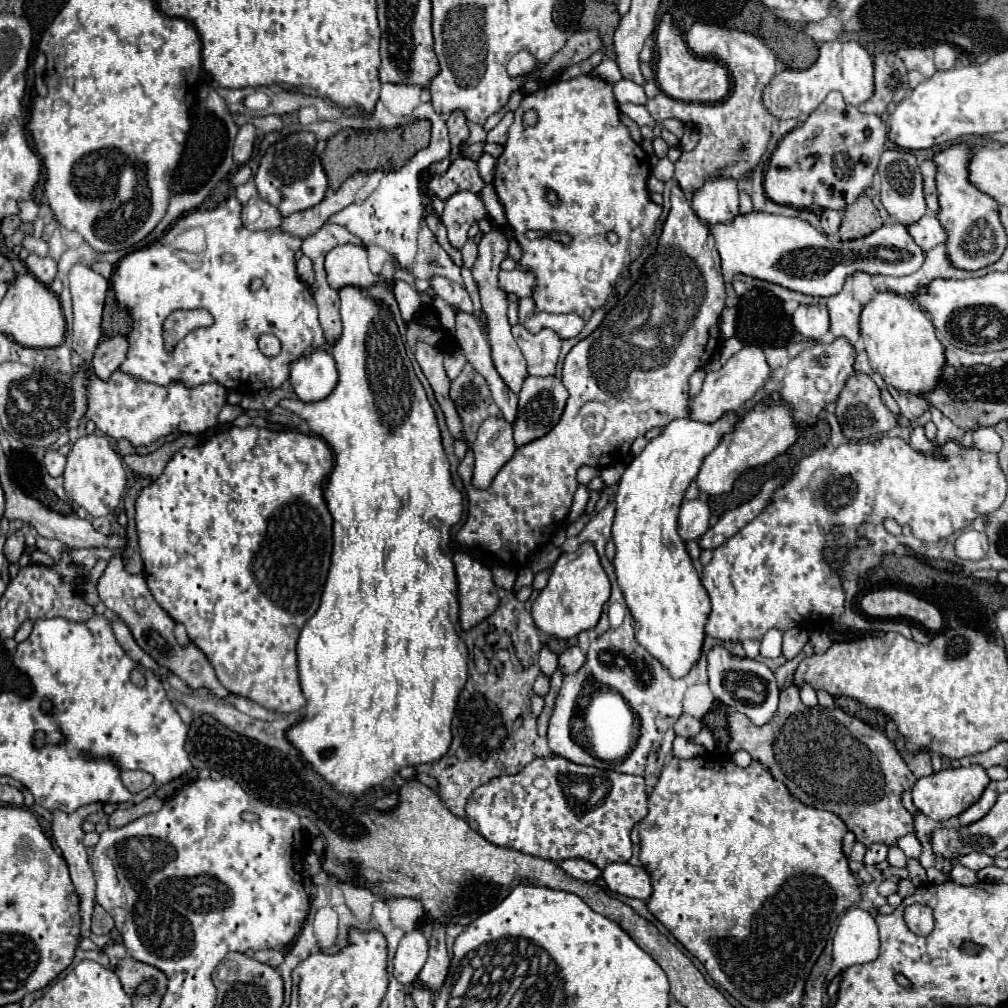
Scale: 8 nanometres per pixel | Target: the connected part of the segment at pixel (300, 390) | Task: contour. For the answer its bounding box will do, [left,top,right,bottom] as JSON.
[290,350,338,402]

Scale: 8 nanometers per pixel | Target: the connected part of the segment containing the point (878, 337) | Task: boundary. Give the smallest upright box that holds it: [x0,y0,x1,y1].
[860,290,944,394]

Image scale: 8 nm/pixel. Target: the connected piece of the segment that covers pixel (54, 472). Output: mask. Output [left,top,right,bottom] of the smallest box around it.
[44,450,66,478]

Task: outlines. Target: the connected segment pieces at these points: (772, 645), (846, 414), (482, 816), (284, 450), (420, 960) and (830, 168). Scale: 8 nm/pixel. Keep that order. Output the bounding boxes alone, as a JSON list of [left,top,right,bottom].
[[760,628,782,658],[836,374,898,440],[466,758,646,870],[134,426,334,714],[392,928,428,986],[764,92,888,210]]

